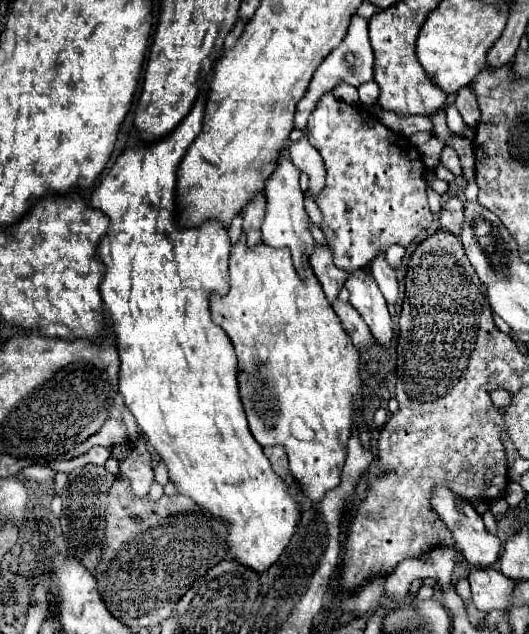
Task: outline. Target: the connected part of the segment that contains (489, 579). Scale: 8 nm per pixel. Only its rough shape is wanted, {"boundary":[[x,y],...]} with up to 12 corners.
{"boundary":[[472,568],[480,612],[508,612],[512,580],[496,568]]}

